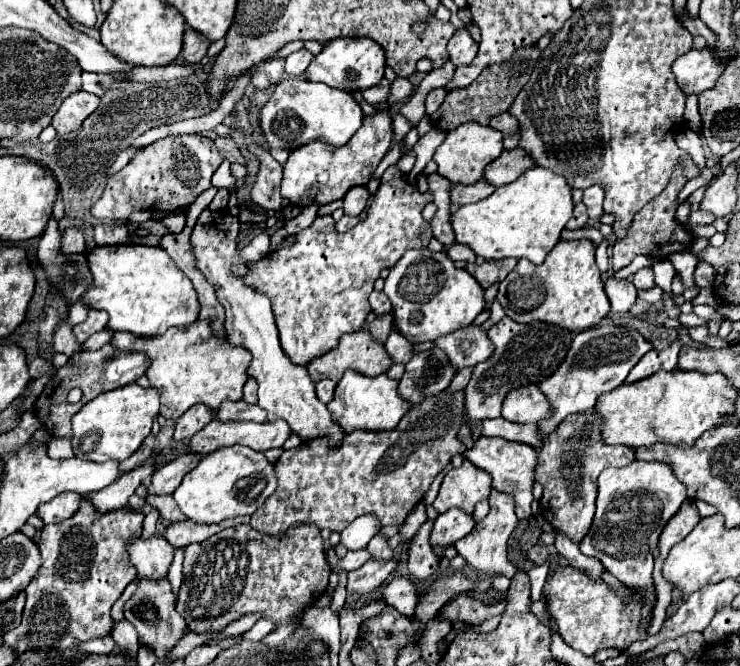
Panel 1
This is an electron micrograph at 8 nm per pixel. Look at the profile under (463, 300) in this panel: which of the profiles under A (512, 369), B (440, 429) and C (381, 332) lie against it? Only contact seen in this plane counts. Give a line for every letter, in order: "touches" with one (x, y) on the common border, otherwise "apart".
A: apart
B: apart
C: touches (393, 319)

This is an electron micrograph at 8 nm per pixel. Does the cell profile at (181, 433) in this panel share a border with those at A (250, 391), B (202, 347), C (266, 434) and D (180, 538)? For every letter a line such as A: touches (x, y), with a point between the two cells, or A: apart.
A: apart
B: touches (195, 405)
C: touches (198, 430)
D: apart

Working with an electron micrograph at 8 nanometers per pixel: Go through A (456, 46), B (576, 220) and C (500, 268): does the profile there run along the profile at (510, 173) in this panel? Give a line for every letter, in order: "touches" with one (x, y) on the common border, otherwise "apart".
A: apart
B: apart
C: apart

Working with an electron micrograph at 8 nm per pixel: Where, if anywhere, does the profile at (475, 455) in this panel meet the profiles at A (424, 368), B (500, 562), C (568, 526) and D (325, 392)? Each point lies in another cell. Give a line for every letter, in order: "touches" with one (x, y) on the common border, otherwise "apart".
A: apart
B: touches (513, 500)
C: touches (536, 466)
D: apart

